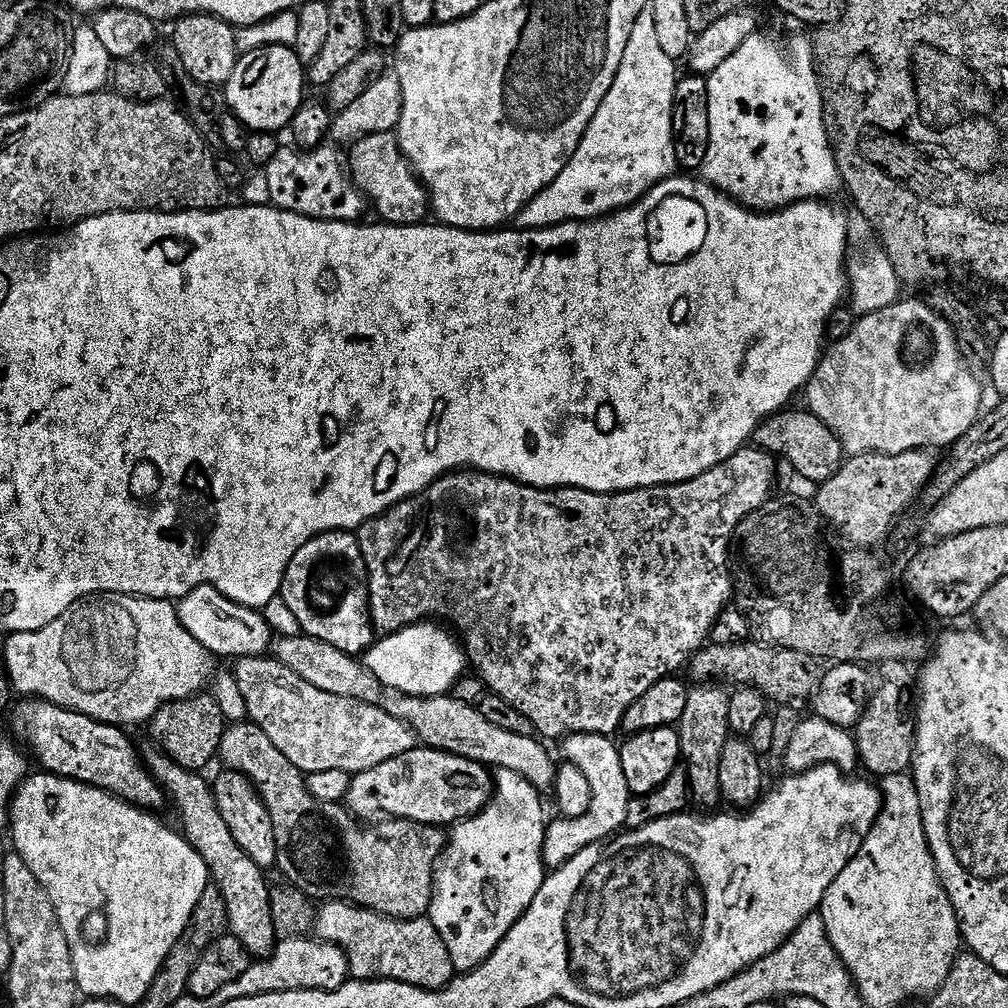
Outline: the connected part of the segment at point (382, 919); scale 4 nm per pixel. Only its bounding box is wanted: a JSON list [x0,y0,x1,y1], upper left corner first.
[314,901,454,990]

